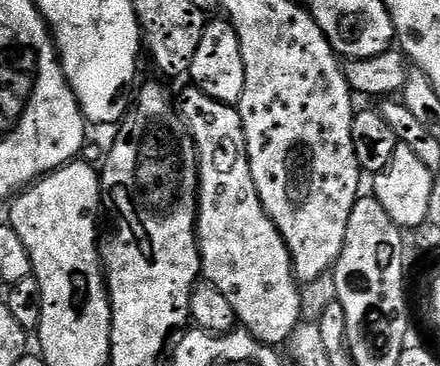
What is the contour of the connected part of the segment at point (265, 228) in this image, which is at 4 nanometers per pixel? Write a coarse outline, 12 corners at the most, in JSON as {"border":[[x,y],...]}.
{"border":[[196,87],[201,277],[255,340],[303,321],[241,116]]}

